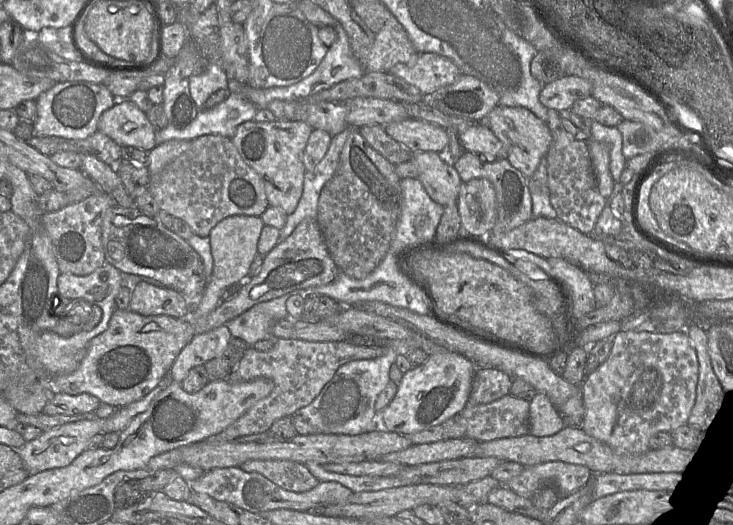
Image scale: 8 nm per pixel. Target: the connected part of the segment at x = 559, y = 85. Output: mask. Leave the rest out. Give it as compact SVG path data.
M565 75L542 85L539 101L547 109L567 113L576 100L591 96L591 83L578 76Z

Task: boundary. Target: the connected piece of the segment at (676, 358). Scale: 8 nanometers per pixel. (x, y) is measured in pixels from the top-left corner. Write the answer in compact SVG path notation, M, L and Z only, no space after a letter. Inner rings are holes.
M685 329L685 331L675 331L675 332L669 332L669 333L655 333L655 332L647 332L647 331L640 331L640 332L619 331L613 337L612 348L611 348L611 351L610 351L608 357L606 358L606 360L596 370L594 370L591 374L589 374L586 378L584 377L584 370L583 370L583 382L581 383L581 394L582 394L582 402L583 402L583 407L584 407L584 416L583 416L583 420L581 422L580 427L585 431L586 434L599 440L600 442L605 443L614 452L618 453L618 454L639 455L639 454L645 453L646 451L649 450L649 439L652 434L657 433L659 431L660 432L670 432L688 421L688 414L689 414L689 411L693 404L694 397L695 397L695 389L696 389L697 379L698 379L698 360L697 360L695 350L693 349L691 342L689 340L689 337L687 335L686 329Z

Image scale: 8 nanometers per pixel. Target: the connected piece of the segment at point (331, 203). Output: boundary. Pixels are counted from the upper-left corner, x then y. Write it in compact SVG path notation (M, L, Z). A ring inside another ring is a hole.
M354 130L344 143L338 167L319 195L317 222L340 272L355 279L370 274L388 252L402 205L395 165Z

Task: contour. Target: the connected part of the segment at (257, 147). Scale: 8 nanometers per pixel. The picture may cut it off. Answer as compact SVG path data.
M253 119L240 124L231 138L242 159L262 179L269 205L281 209L286 215L294 212L302 195L303 155L313 129L303 121L258 122Z

